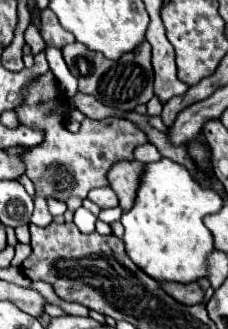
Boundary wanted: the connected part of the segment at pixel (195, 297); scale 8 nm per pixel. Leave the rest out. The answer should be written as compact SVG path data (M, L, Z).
M159 282L159 284L161 284L161 288L163 288L169 296L173 296L177 302L183 302L183 304L187 304L187 306L205 302L205 300L203 300L205 292L201 290L201 286L199 286L197 282L193 282L193 284L189 284L189 286L181 286L181 284L173 284L173 282Z

